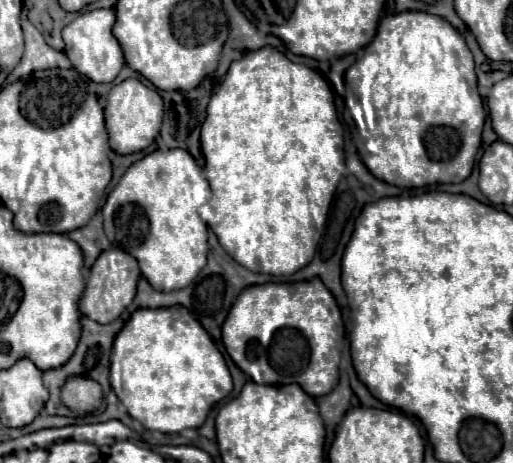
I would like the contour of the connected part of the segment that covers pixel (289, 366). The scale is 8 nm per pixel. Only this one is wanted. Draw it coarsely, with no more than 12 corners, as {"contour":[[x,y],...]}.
{"contour":[[321,280],[247,286],[221,338],[257,384],[329,394],[341,311]]}

